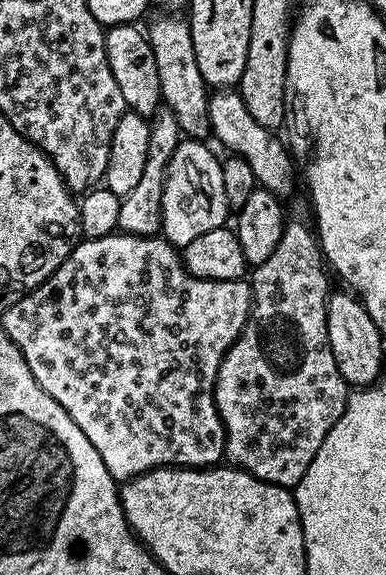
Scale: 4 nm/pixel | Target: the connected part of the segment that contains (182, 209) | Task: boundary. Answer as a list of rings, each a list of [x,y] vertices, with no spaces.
[[[182,139],[165,172],[161,233],[175,247],[183,247],[191,239],[207,235],[207,231],[222,228],[225,216],[231,213],[227,195],[223,195],[221,161],[205,144],[201,139]]]

